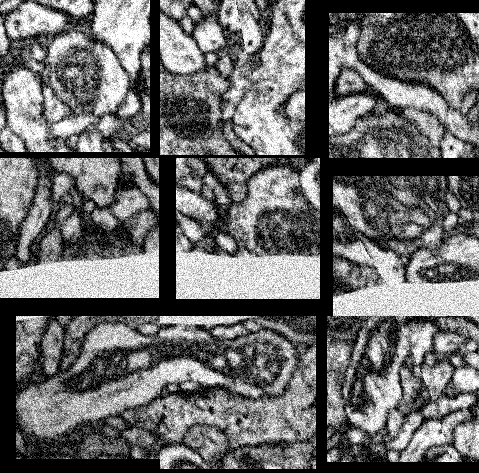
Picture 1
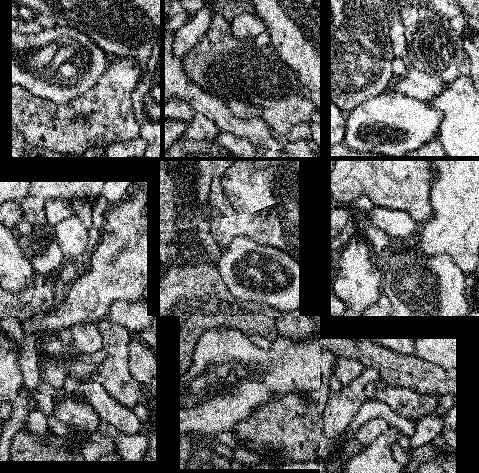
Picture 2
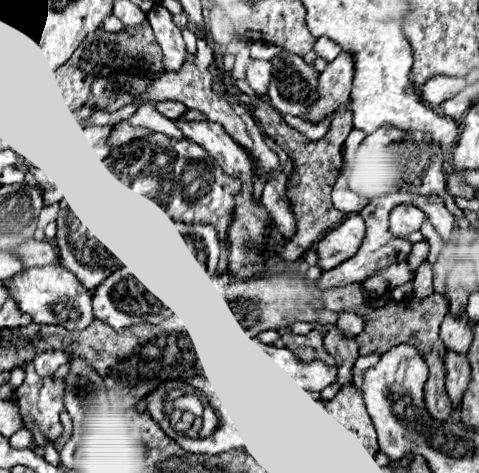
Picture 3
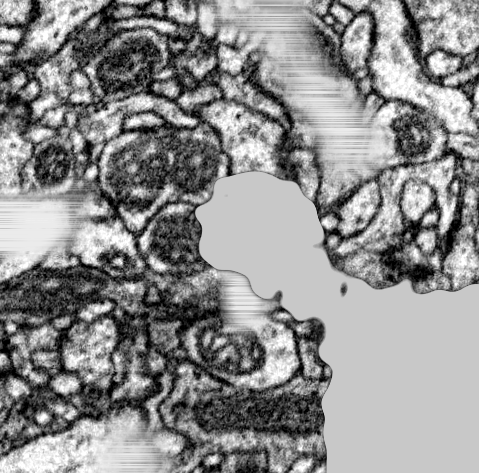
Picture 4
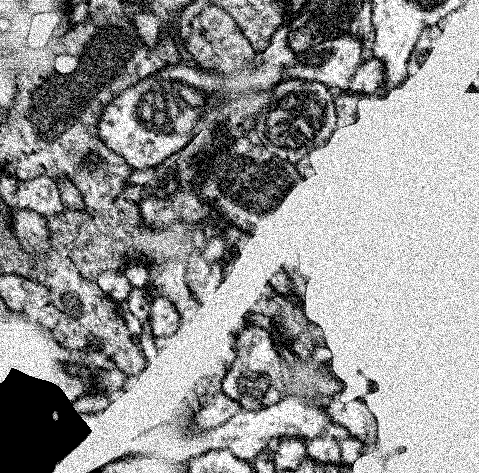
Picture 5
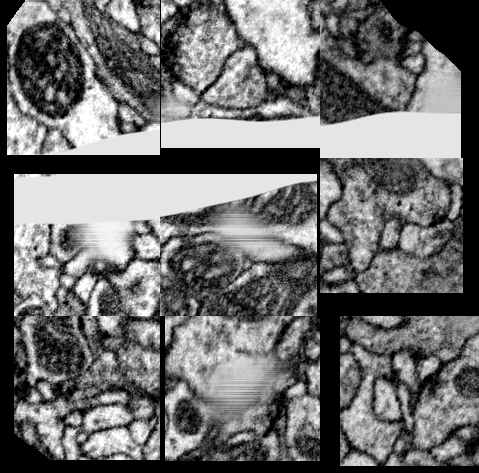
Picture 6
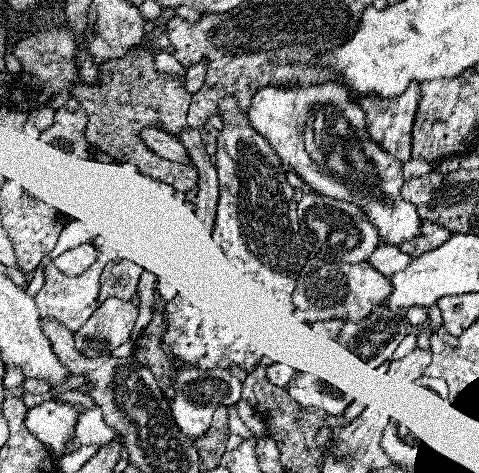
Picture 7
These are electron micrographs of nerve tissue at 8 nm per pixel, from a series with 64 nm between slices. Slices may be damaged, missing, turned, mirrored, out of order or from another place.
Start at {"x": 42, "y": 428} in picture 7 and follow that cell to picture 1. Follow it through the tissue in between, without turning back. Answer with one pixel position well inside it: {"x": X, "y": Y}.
{"x": 34, "y": 20}

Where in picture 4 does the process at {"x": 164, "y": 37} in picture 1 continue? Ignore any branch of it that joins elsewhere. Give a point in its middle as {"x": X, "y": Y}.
{"x": 359, "y": 43}

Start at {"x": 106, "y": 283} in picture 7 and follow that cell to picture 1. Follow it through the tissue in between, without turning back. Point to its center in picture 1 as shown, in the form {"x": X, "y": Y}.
{"x": 186, "y": 170}

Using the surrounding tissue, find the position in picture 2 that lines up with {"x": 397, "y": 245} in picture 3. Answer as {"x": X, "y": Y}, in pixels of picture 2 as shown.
{"x": 92, "y": 368}

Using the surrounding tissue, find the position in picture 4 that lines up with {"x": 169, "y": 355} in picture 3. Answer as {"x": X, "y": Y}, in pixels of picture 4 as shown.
{"x": 212, "y": 298}

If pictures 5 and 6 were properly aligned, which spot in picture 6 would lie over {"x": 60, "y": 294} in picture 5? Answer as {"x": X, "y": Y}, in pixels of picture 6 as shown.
{"x": 476, "y": 371}

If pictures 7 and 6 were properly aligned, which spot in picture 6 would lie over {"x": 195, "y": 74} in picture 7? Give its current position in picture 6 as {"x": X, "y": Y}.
{"x": 396, "y": 223}

